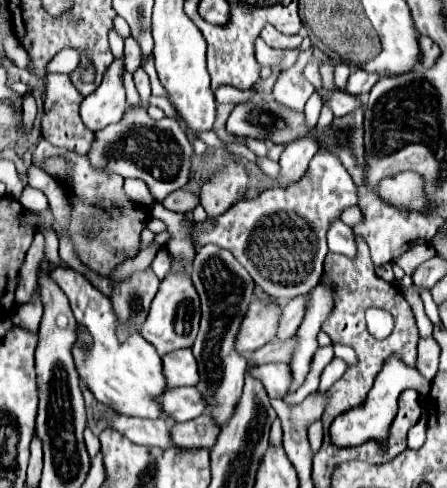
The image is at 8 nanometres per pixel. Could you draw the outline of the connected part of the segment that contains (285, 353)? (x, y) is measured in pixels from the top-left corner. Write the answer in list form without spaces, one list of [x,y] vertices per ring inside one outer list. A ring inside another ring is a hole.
[[[296,334],[292,338],[288,338],[286,342],[274,340],[268,342],[266,346],[254,350],[254,354],[248,354],[248,362],[254,364],[268,364],[268,362],[288,362],[288,358],[292,356],[292,346],[296,346]]]

